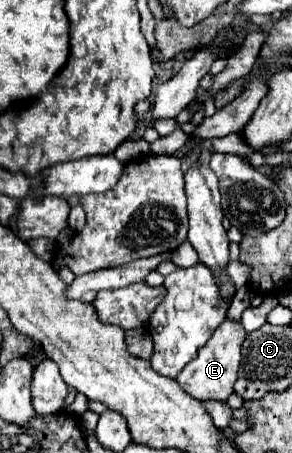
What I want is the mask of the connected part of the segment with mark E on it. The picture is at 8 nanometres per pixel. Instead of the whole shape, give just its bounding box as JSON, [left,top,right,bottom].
[177,320,245,402]

